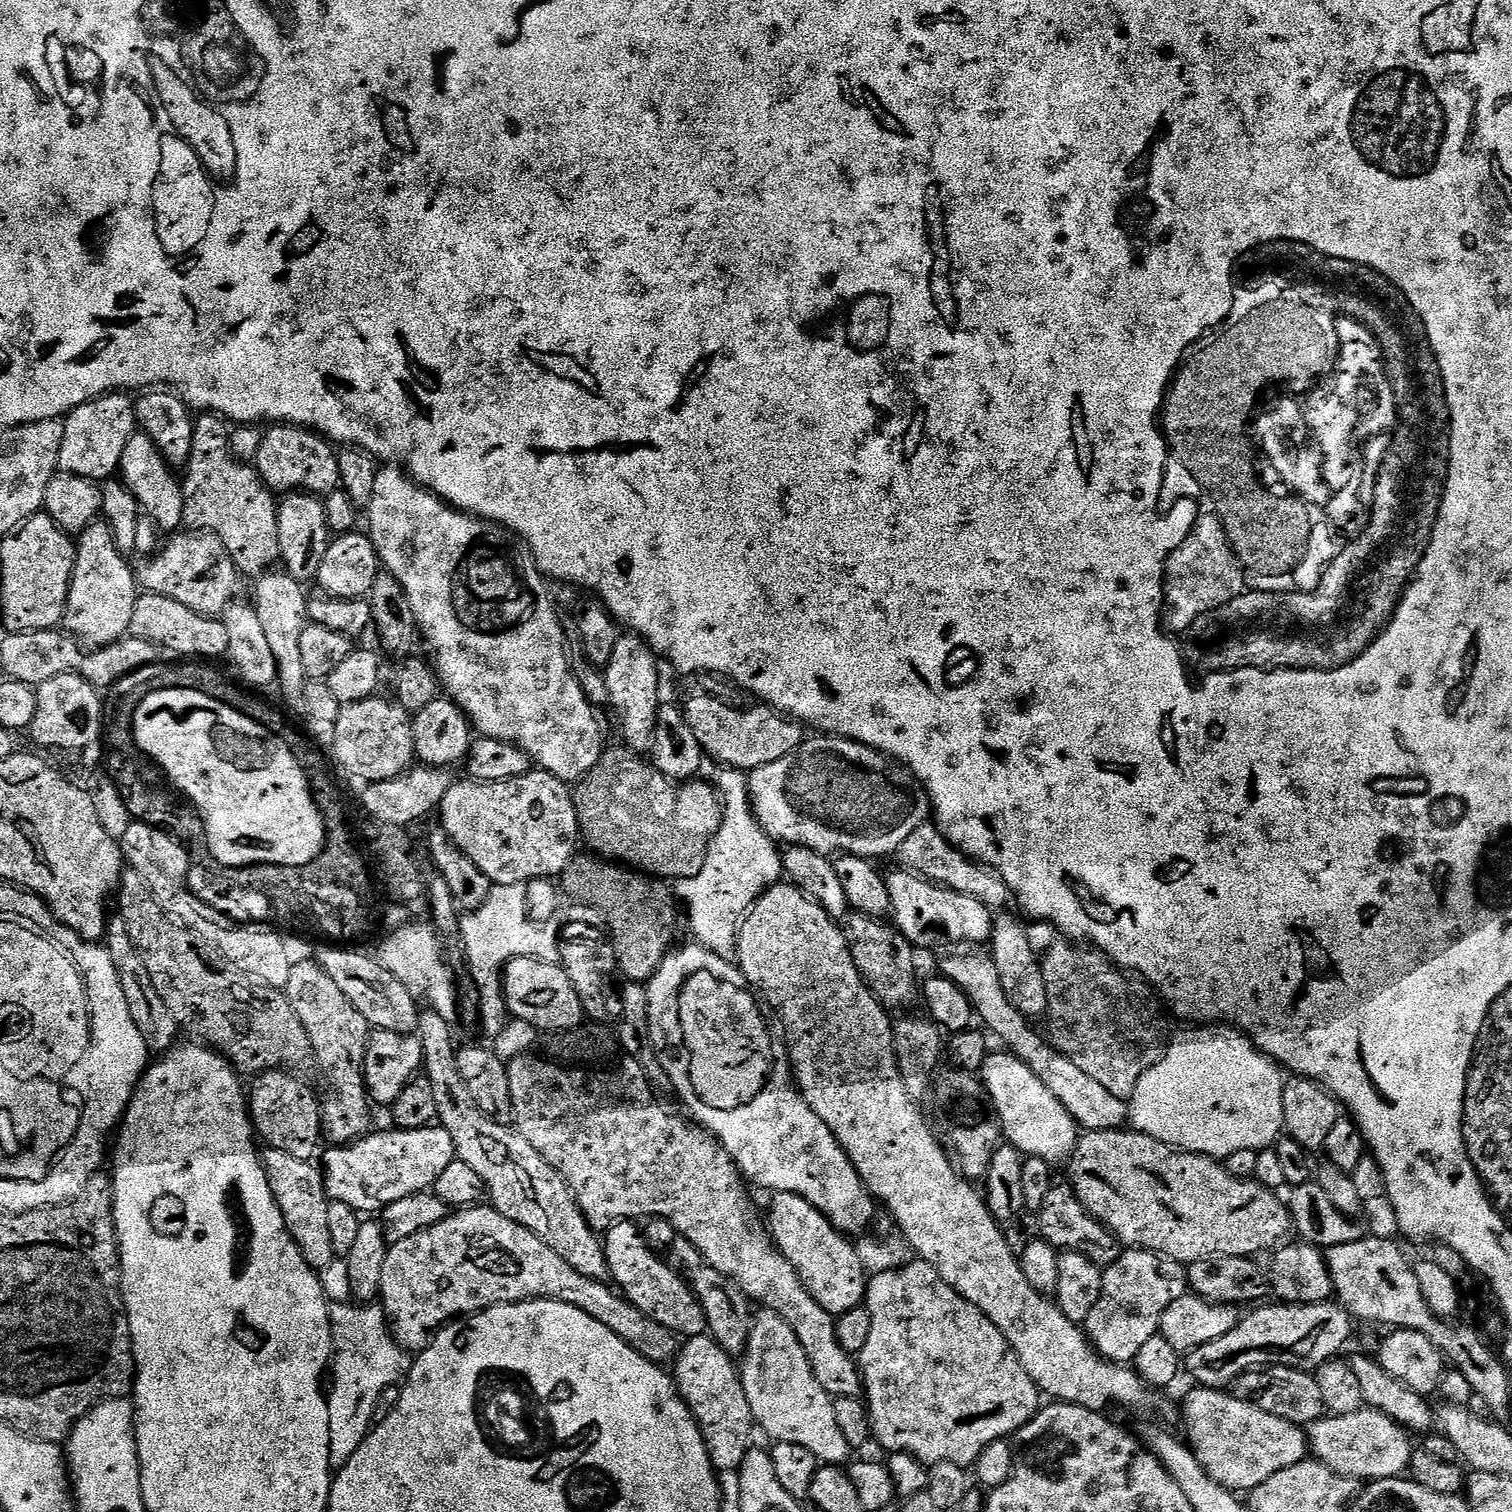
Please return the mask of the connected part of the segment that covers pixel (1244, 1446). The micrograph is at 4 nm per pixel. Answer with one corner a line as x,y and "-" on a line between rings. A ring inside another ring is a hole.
1196,1386
1193,1389
1184,1400
1184,1424
1188,1427
1186,1440
1206,1474
1210,1474
1210,1478
1222,1487
1236,1494
1251,1493
1252,1489
1266,1482
1266,1478
1278,1474
1278,1470
1286,1470
1309,1455
1310,1444
1301,1425
1286,1422
1286,1418
1274,1418
1274,1414
1266,1414
1266,1410
1257,1408
1247,1399
1219,1388

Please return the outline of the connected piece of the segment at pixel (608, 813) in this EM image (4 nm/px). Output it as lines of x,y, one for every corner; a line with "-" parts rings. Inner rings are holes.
619,746
605,751
592,771
584,777
575,793
576,812
580,815
580,831
583,839
597,857
619,862
665,881
683,882
702,870
708,854
708,843
716,837
716,831
724,820
725,805
716,797
708,784
672,780
657,768
651,759

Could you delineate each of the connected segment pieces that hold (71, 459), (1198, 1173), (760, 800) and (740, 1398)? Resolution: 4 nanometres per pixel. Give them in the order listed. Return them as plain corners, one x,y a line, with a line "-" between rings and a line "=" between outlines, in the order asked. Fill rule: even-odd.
109,394
76,409
76,421
69,426
68,437
64,440
64,452
68,455
67,471
71,475
82,480
105,482
121,471
129,444
138,435
136,405
128,396
131,395
=
1117,1130
1115,1132
1084,1132
1077,1139
1071,1149
1070,1157
1072,1161
1068,1164
1068,1176
1072,1188
1076,1191
1076,1197
1082,1202
1082,1206
1096,1220
1100,1221
1121,1245
1129,1249
1142,1248
1145,1252
1156,1252
1159,1256
1169,1256
1171,1260
1176,1260
1185,1266
1205,1260
1211,1256
1250,1256
1255,1257
1258,1252
1262,1252
1272,1246
1277,1247
1287,1232
1290,1232
1290,1217
1288,1205
1283,1199
1280,1200
1275,1191
1264,1187
1263,1184
1252,1178
1241,1178
1233,1175
1227,1167
1223,1168
1219,1159
1210,1156
1200,1156
1197,1152
1182,1152
1171,1148
1168,1144
1158,1142
1146,1134
1135,1130
=
820,734
815,737
805,739
804,744
792,755
770,762
770,766
762,766
751,773
750,776
750,800
754,805
754,815
760,821
761,828
772,837
773,841
784,846
795,846
797,848
809,848
821,854
843,854
846,856
863,856
865,858
877,858
876,856
888,856
899,853
903,844
913,836
918,829
924,827
930,820
930,801
928,791
924,789
916,773
906,764
901,764
899,760
894,760
884,752
879,752
876,748
871,748
865,744
860,744
857,740
846,740
843,736
830,736
=
705,1334
685,1339
674,1361
674,1383
700,1425
712,1467
721,1473
739,1469
744,1463
749,1455
748,1435
754,1429
752,1408
744,1392
745,1381
740,1380
732,1360
735,1359
711,1334

